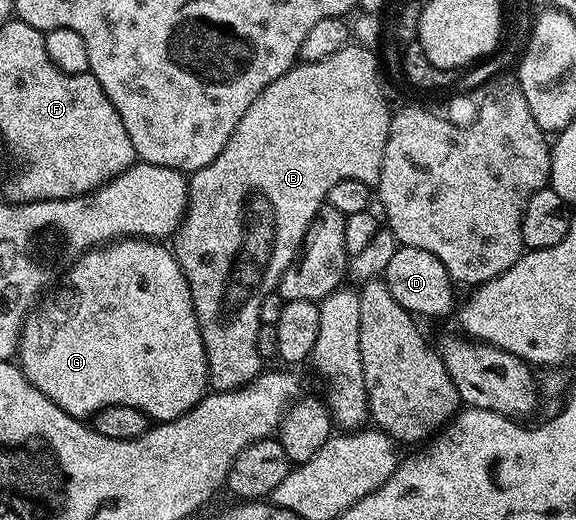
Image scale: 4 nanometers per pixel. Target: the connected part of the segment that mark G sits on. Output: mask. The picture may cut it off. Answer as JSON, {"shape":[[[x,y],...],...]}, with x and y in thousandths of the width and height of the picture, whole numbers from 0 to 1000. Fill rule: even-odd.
{"shape":[[[215,458],[167,473],[156,485],[149,485],[132,508],[123,510],[122,529],[123,554],[116,546],[106,548],[108,544],[104,544],[94,560],[76,567],[40,623],[40,638],[33,646],[30,698],[38,708],[47,733],[64,750],[71,750],[71,758],[78,758],[78,765],[85,765],[94,777],[106,781],[106,788],[113,788],[113,796],[139,804],[163,802],[165,794],[174,792],[177,785],[188,785],[198,777],[252,781],[260,806],[269,812],[306,808],[314,796],[335,788],[335,781],[342,781],[342,773],[349,773],[363,752],[359,690],[356,688],[356,665],[349,658],[349,635],[342,619],[328,542],[307,504],[302,483],[283,465],[247,458]]]}

